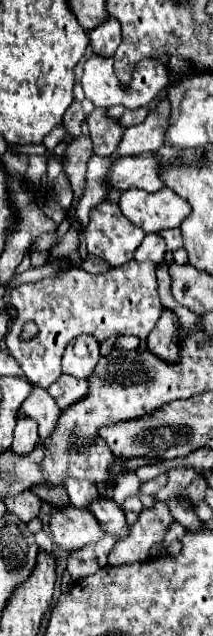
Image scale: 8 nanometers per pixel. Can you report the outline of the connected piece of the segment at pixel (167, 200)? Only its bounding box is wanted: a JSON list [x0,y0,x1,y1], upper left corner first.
[119,188,191,232]

